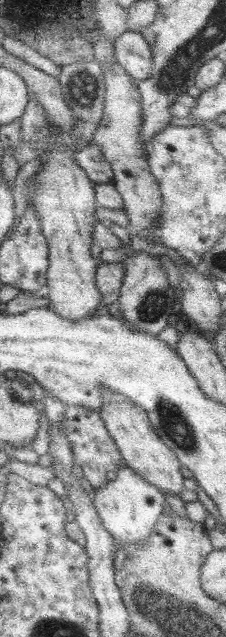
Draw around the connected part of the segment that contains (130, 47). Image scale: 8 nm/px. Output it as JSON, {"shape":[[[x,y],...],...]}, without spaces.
{"shape":[[[124,31],[113,41],[113,58],[135,81],[150,78],[151,50],[139,32]]]}

